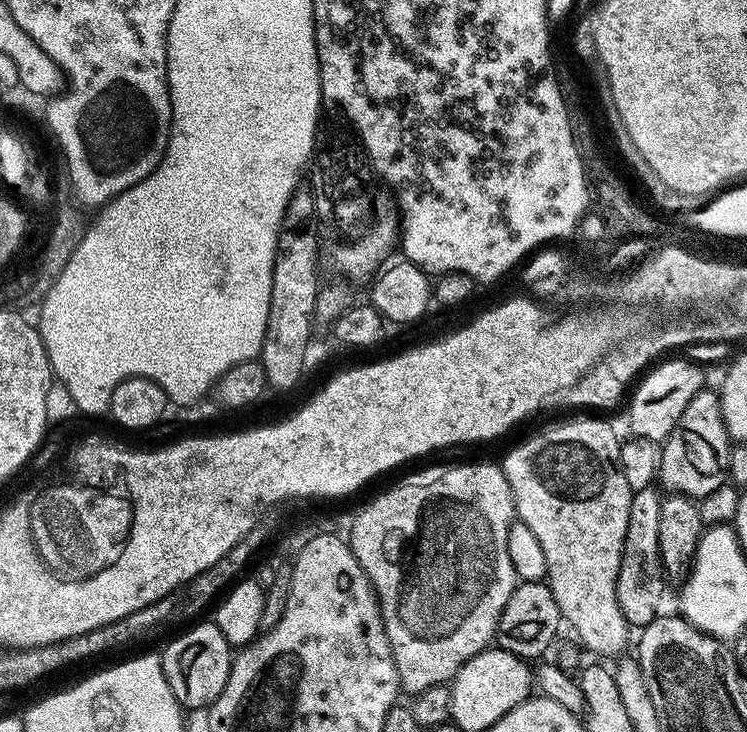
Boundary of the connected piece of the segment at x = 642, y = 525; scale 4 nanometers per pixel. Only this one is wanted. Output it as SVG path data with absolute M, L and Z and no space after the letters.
M634 514L628 523L628 536L624 540L624 557L620 563L616 593L622 614L632 626L643 626L655 620L661 611L660 603L664 600L666 569L660 559L658 524L657 517L652 514Z

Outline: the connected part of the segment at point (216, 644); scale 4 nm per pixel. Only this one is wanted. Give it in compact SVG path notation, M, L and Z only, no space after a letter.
M215 622L195 624L191 625L193 628L189 632L184 632L177 640L170 641L160 656L166 682L184 710L204 710L216 701L218 694L222 694L222 686L226 686L228 681L234 655L228 640L222 630L218 630Z

